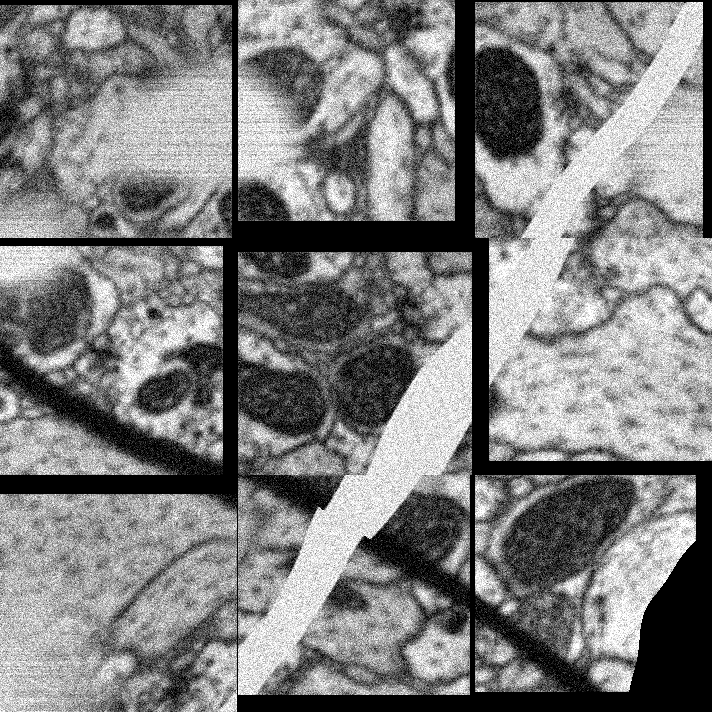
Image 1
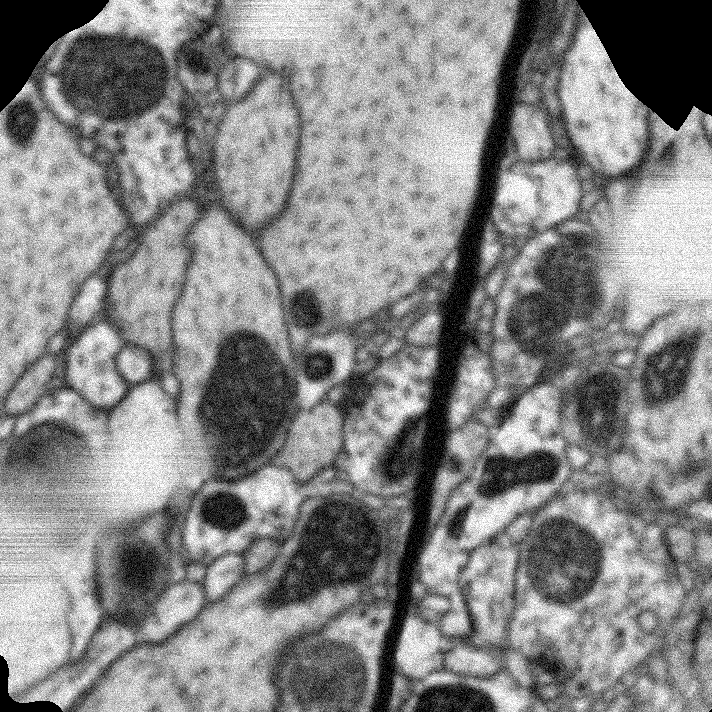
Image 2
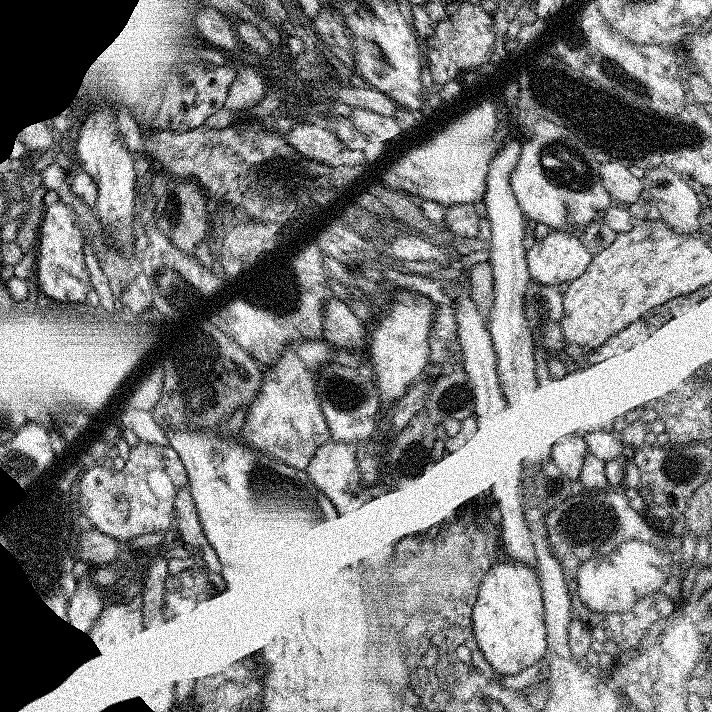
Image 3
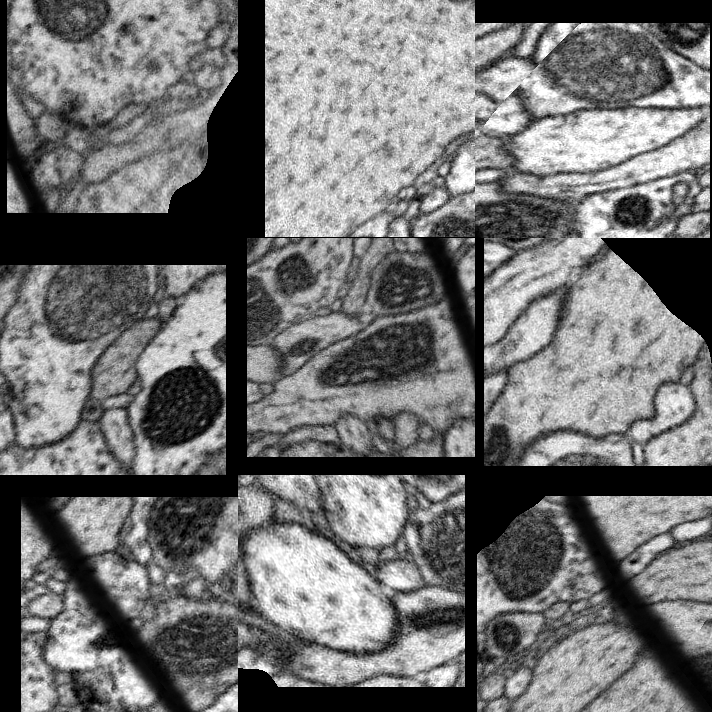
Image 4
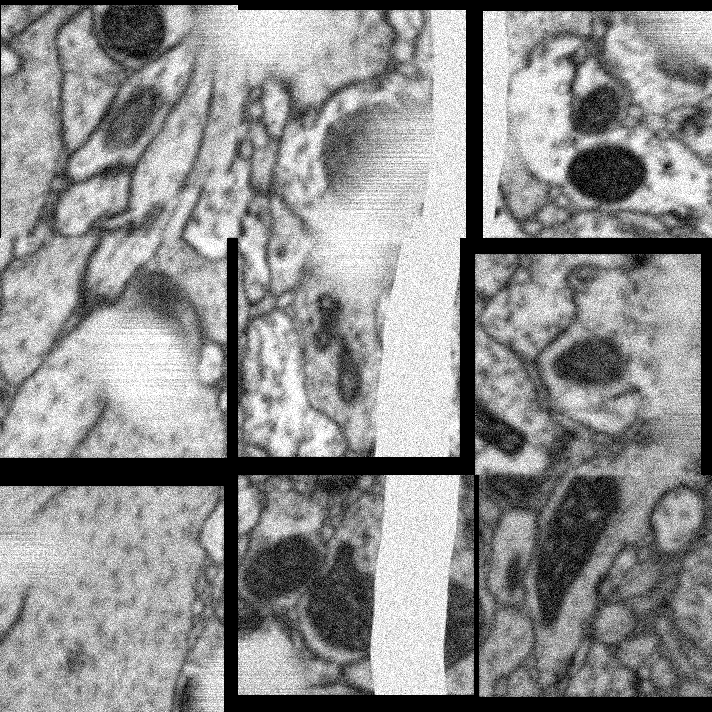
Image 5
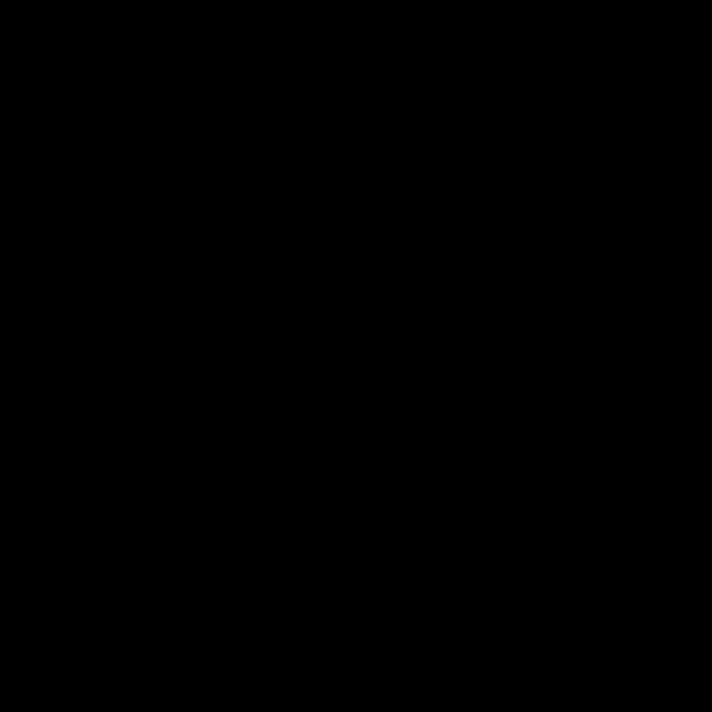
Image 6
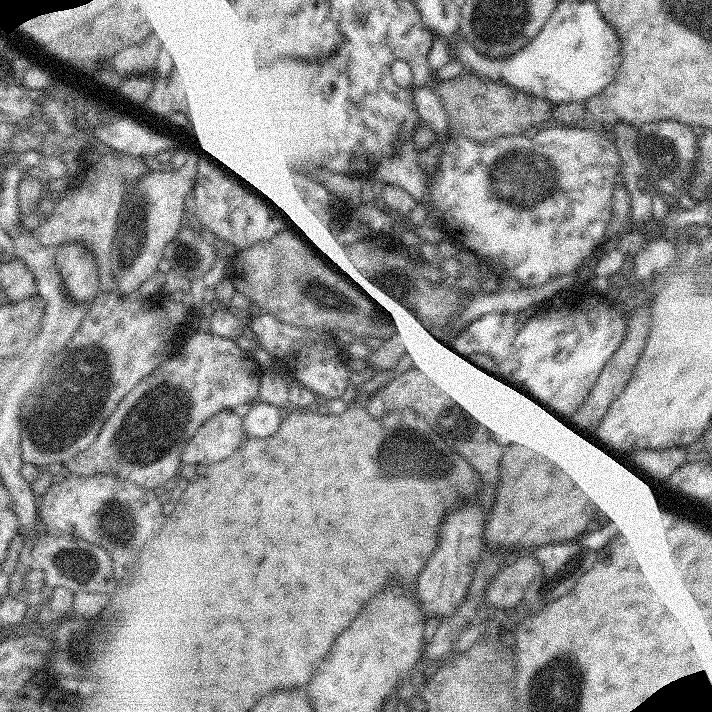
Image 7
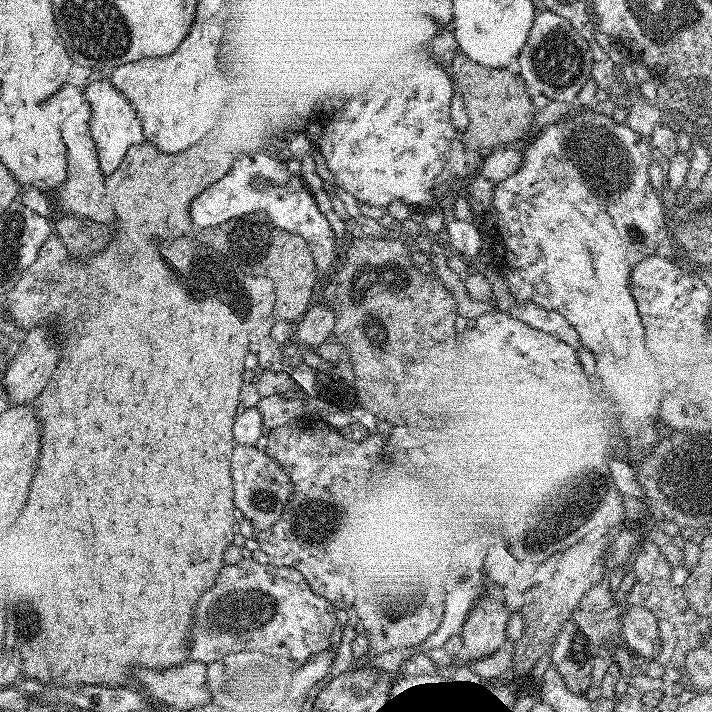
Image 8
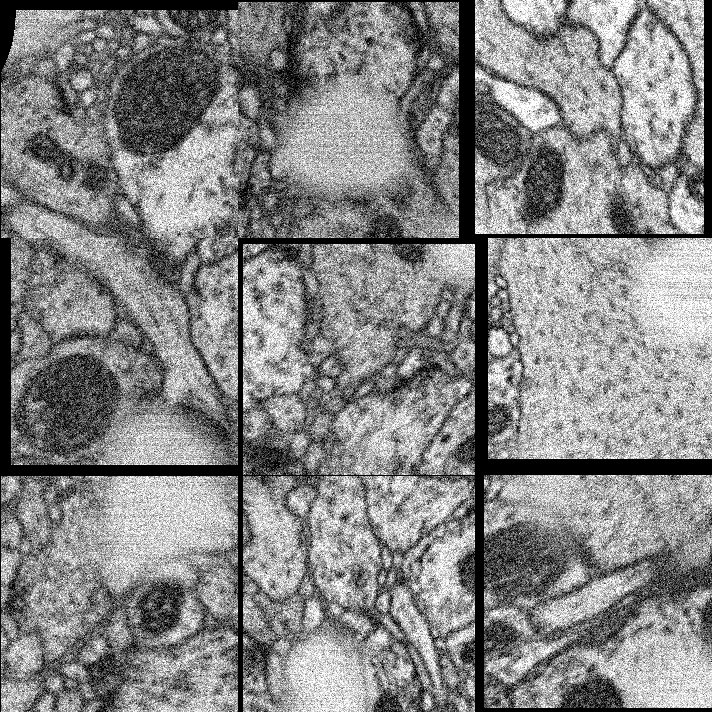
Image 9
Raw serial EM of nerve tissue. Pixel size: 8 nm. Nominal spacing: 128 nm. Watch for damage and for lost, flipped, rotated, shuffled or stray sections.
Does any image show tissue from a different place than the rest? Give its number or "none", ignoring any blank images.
3

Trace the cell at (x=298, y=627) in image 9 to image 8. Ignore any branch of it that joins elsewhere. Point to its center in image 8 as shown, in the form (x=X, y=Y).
(x=496, y=667)

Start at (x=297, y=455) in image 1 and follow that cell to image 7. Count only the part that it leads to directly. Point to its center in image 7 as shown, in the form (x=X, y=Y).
(x=433, y=393)

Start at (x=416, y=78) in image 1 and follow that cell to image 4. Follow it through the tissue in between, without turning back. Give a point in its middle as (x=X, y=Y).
(x=112, y=420)

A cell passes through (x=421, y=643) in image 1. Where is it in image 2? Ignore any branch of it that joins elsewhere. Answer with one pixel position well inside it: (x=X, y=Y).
(x=89, y=372)

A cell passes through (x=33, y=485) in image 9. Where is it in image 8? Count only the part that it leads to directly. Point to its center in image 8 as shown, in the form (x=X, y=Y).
(x=696, y=588)

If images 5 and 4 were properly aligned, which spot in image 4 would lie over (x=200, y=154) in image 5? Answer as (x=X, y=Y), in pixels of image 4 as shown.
(x=630, y=149)

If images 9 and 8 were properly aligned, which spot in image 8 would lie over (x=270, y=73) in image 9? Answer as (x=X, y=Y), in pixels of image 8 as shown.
(x=463, y=144)

